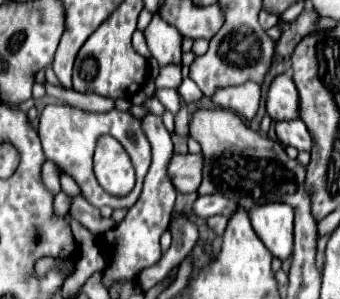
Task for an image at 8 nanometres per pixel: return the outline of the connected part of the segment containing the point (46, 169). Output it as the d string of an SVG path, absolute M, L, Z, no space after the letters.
M44 162L42 166L42 182L44 186L52 192L52 194L58 194L60 192L60 182L58 182L58 172L60 168L54 164L54 162Z

